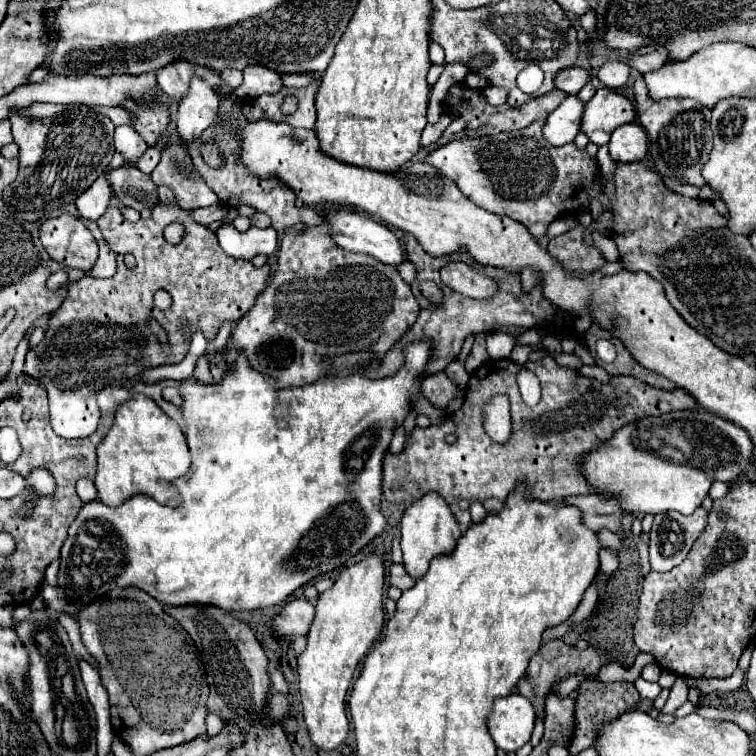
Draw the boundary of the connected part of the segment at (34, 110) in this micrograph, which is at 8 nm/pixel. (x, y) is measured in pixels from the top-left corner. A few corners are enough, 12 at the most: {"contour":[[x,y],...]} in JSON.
{"contour":[[34,104],[22,110],[22,116],[48,118],[62,112],[56,104]]}

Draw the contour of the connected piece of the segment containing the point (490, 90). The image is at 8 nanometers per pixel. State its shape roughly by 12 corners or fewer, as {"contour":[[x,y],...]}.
{"contour":[[488,86],[482,93],[492,106],[507,102],[507,91]]}

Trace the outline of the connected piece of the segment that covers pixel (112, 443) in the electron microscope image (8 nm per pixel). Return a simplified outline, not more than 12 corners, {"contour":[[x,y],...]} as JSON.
{"contour":[[134,396],[98,446],[106,506],[178,502],[190,470],[180,426]]}

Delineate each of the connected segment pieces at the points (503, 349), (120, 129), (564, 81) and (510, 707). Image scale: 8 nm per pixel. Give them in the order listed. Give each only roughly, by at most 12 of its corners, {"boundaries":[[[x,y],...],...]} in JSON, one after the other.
{"boundaries":[[[489,332],[486,349],[492,358],[508,358],[516,338]],[[116,126],[114,148],[136,164],[146,142],[132,126]],[[578,66],[554,76],[554,88],[578,94],[590,82],[590,72]],[[496,698],[488,730],[496,748],[516,752],[534,728],[528,698]]]}

